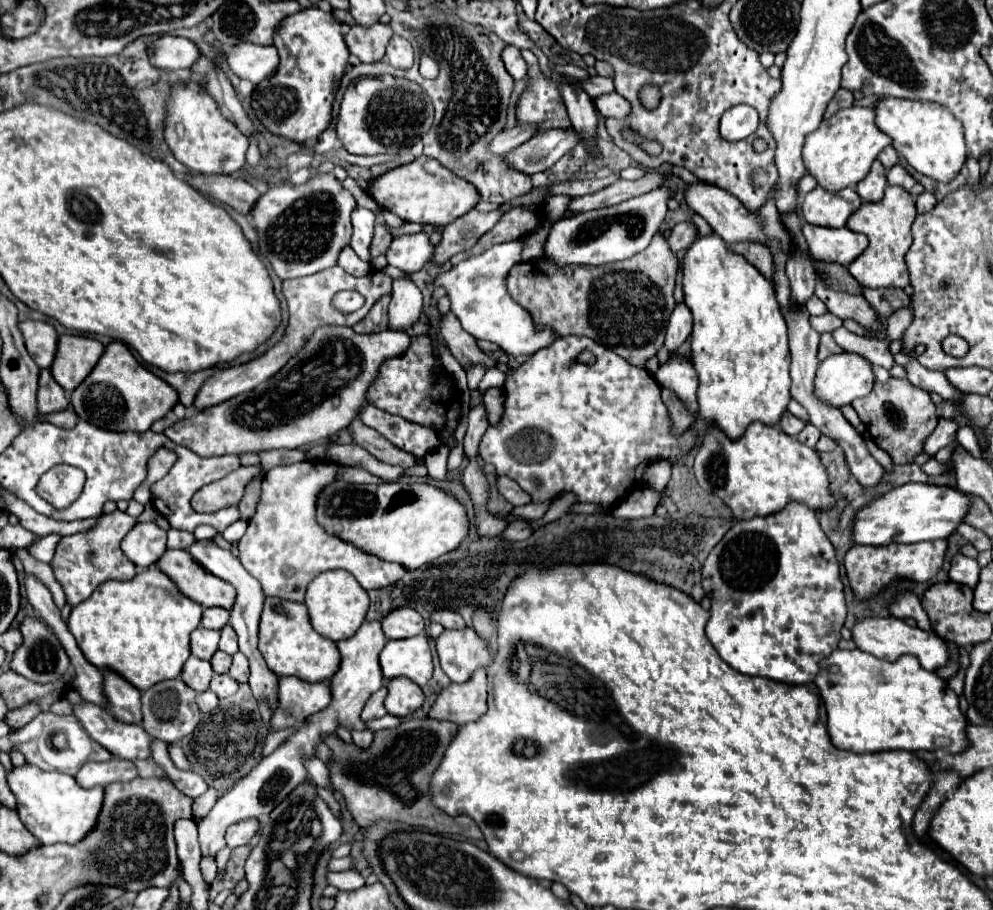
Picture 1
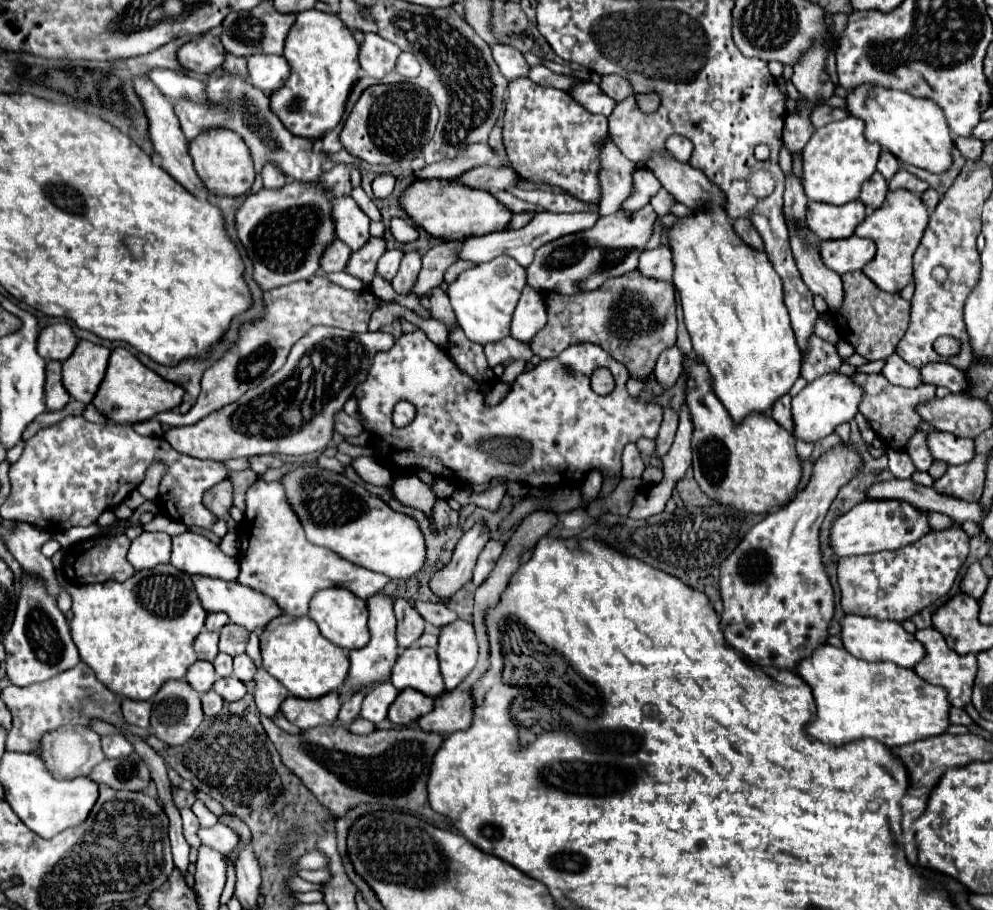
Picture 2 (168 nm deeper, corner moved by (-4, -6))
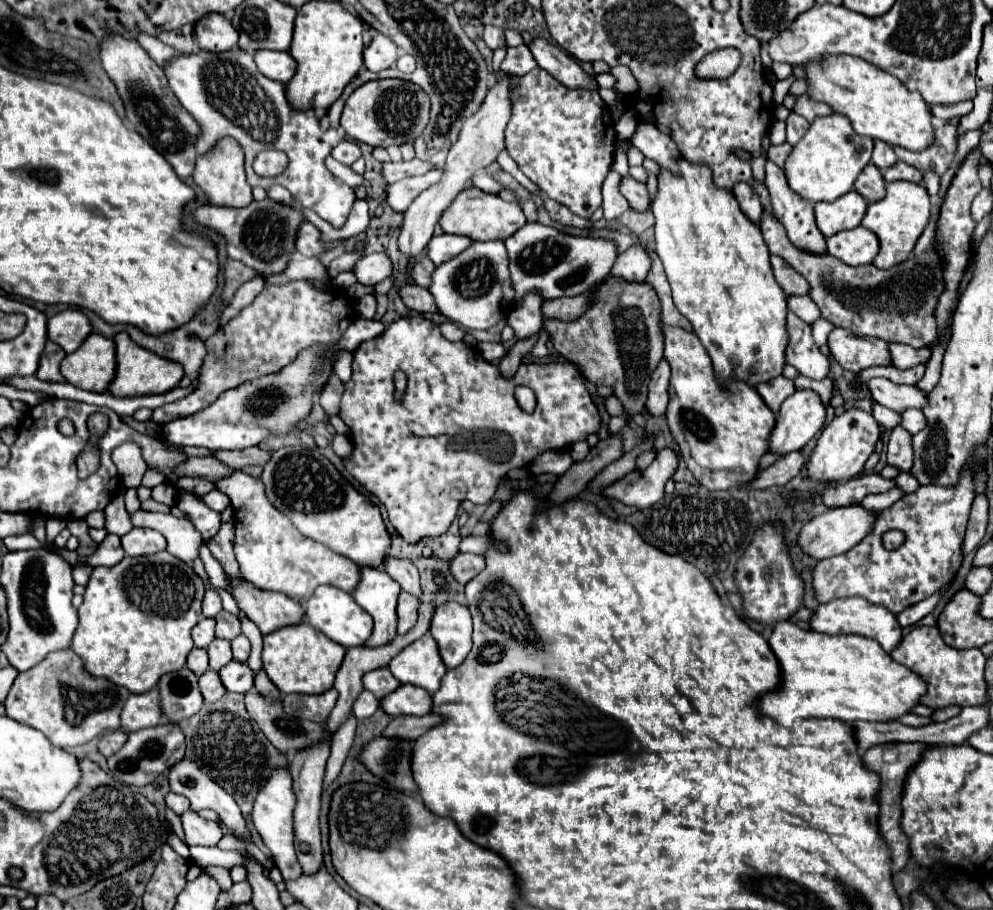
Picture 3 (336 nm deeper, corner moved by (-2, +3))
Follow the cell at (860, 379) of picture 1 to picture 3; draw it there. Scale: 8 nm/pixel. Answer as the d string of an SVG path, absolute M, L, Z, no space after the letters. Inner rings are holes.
M796 389L778 413L770 437L770 451L792 453L802 449L826 423L826 407L812 389Z

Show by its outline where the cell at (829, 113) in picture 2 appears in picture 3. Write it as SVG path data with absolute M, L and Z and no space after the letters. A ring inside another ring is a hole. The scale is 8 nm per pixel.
M800 95L798 101L796 101L796 107L794 111L802 117L806 117L810 123L820 117L820 115L830 115L832 113L832 107L826 105L826 103L820 103L820 101L814 101L810 99L810 95Z

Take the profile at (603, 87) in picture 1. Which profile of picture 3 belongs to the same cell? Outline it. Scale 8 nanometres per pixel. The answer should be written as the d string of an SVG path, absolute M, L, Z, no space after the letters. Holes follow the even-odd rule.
M526 45L508 47L506 59L502 61L500 69L506 75L526 75L532 69L536 69L536 61L534 61L534 57L532 57L532 53L530 53L530 49Z

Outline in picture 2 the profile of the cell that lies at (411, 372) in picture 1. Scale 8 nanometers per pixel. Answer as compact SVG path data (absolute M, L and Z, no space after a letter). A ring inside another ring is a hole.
M414 330L410 334L402 334L394 348L388 350L388 352L378 352L374 356L374 362L372 362L372 368L368 370L368 376L362 384L356 386L356 400L358 400L358 412L362 416L362 428L364 432L370 434L372 438L372 448L376 450L376 458L378 462L386 464L386 466L394 466L396 470L412 470L416 466L428 470L432 476L436 478L448 478L448 480L456 480L458 482L464 482L464 484L470 484L470 486L478 486L478 484L490 484L490 480L494 478L506 478L506 480L512 480L512 482L526 482L528 486L534 486L534 488L542 488L542 486L574 486L574 484L580 484L584 480L584 476L592 470L592 468L598 468L602 470L604 476L620 476L620 470L622 470L622 462L620 462L620 456L622 456L622 448L628 444L628 442L636 442L638 438L646 436L646 438L656 438L658 436L658 428L660 428L660 422L662 422L662 408L656 406L656 404L642 404L638 402L634 396L630 396L626 392L626 382L628 382L628 372L624 372L624 366L620 362L616 362L610 354L606 354L600 346L596 344L576 344L568 350L564 350L560 356L556 358L550 358L550 360L542 360L538 366L534 366L532 370L526 370L522 372L516 380L514 380L514 386L512 386L512 392L496 406L488 406L482 398L482 392L480 392L480 384L468 376L466 372L462 372L454 360L440 348L436 346L434 342L428 340L428 336L422 332L422 330ZM596 368L608 368L614 376L614 382L616 382L616 388L606 394L606 396L598 396L592 392L590 388L590 376ZM400 400L408 400L416 406L416 418L404 426L404 428L396 428L392 424L392 410L394 410L394 404L400 402Z

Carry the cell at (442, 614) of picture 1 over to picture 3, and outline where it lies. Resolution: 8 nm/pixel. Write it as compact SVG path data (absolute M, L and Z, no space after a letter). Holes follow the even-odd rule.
M388 557L384 563L384 569L388 571L388 575L400 583L400 587L404 591L408 591L414 597L422 597L422 589L420 589L420 577L418 577L418 569L410 563L410 561L402 561L402 559L392 559Z

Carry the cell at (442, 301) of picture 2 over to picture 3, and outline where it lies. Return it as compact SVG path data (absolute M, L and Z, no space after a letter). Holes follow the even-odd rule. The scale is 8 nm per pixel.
M424 257L422 261L418 261L416 265L414 265L414 269L412 269L412 277L414 277L414 281L416 281L416 285L420 285L420 287L430 287L430 283L432 283L432 273L434 273L434 263L430 263L430 259L428 257Z

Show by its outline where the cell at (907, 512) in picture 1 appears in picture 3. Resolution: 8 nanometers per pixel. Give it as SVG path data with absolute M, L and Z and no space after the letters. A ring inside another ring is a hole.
M848 505L848 507L828 509L824 515L814 517L812 521L808 521L802 527L800 545L808 555L812 555L816 559L842 555L842 553L850 551L850 547L858 545L866 535L870 535L876 519L878 519L878 513L872 511L872 509L864 509L862 505Z

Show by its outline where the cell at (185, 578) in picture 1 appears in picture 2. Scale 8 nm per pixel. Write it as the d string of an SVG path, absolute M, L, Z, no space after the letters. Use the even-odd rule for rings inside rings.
M192 576L196 592L202 600L202 606L206 612L224 612L228 614L228 618L238 624L244 626L246 630L264 630L264 626L268 626L270 620L274 620L276 616L282 616L282 608L270 598L264 596L260 592L254 592L252 588L238 584L238 582L228 582L228 580L218 580L218 578L208 578L208 576Z

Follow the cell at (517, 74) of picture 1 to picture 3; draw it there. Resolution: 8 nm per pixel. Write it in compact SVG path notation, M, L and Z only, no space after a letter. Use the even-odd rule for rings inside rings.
M486 25L484 27L484 43L496 51L500 47L506 47L506 37L504 37L504 29L502 27L492 27L492 25Z

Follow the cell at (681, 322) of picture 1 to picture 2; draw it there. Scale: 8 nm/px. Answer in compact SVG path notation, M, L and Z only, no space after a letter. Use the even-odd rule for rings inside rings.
M672 346L660 354L654 378L662 386L662 390L670 390L680 378L680 372L682 372L682 352L676 346Z

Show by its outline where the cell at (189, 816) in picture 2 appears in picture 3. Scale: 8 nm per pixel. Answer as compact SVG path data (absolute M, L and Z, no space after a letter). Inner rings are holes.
M168 793L166 795L166 805L176 813L176 815L182 815L186 811L190 811L190 801L178 793Z

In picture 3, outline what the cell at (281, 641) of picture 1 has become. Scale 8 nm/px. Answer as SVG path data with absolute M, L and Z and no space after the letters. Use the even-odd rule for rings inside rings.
M306 619L296 625L280 627L264 635L262 663L272 683L282 693L324 693L332 687L336 671L342 665L346 649L312 627ZM268 667L268 669L266 669Z

